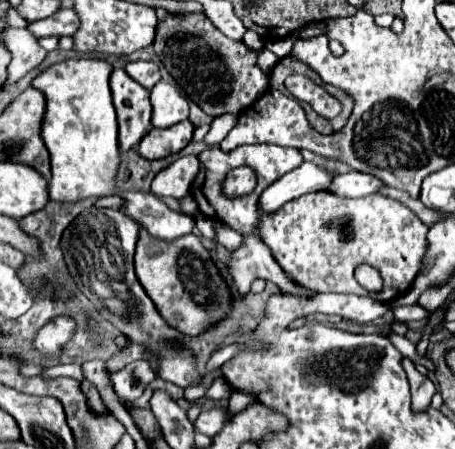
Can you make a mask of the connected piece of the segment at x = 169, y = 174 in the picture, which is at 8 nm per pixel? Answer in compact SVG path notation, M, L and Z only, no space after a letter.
M187 155L163 169L151 183L151 191L159 197L185 197L191 191L191 183L199 173L197 155Z

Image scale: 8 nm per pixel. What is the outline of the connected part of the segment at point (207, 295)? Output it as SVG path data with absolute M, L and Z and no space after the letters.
M141 227L135 247L135 275L167 325L181 333L197 335L229 313L231 293L217 267L211 263L209 251L203 249L199 237L193 233L175 241L163 241L155 239L145 227Z

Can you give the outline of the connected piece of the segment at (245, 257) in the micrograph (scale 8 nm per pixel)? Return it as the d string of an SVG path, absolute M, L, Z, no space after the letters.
M255 233L243 235L241 245L231 251L227 271L233 277L233 287L239 295L249 293L249 279L263 277L265 281L276 284L281 292L293 293L293 295L313 295L311 291L299 287L297 283L291 283L281 267L275 263L269 247L263 243L263 239Z

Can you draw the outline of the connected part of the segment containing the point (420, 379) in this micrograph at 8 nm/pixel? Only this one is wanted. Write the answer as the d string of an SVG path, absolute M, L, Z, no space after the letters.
M403 357L401 365L403 365L403 369L405 369L405 373L407 373L407 379L409 379L409 385L411 385L411 397L413 397L411 407L413 407L413 411L415 411L415 413L427 411L427 409L431 407L433 395L437 393L435 383L433 383L427 375L421 375L421 373L415 369L415 365L413 365L413 361L411 361L409 357Z

